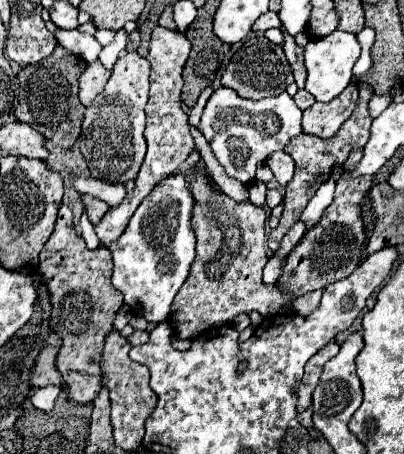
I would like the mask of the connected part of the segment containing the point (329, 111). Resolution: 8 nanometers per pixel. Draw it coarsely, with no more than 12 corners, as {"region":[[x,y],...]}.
{"region":[[350,83],[330,103],[304,111],[304,133],[332,137],[358,103]]}

